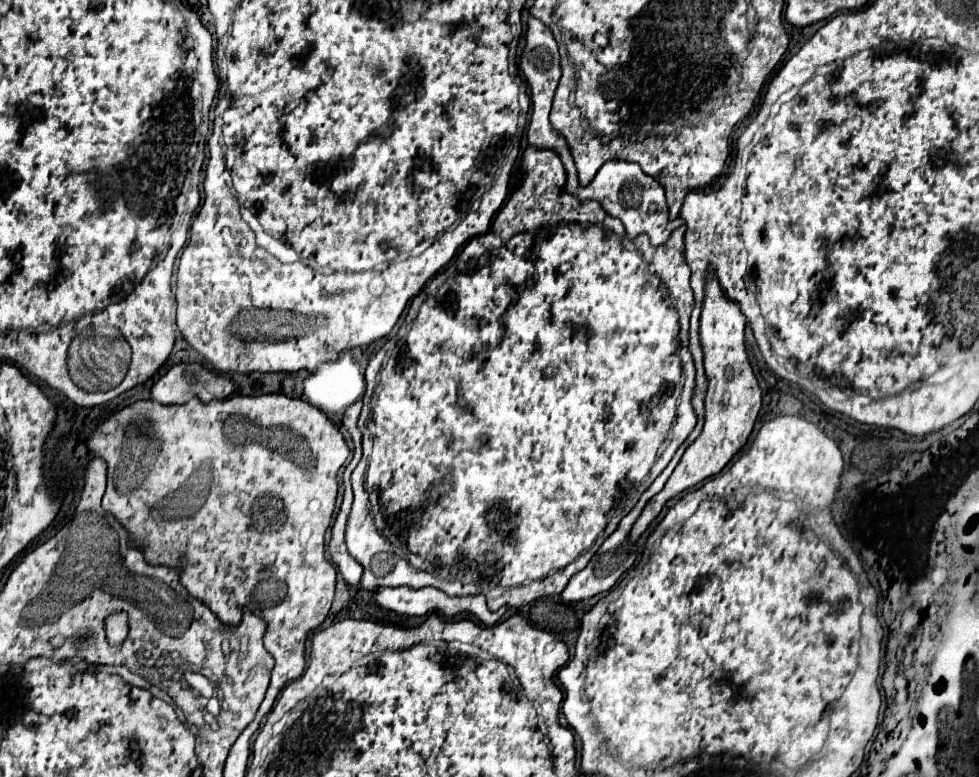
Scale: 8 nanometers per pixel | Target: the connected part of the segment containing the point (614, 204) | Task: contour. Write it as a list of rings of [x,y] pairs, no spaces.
[[[612,159],[602,165],[602,171],[598,171],[598,175],[586,187],[582,187],[578,183],[576,171],[566,171],[566,173],[568,173],[566,191],[574,193],[580,201],[582,199],[598,199],[602,203],[602,207],[612,217],[620,217],[630,239],[634,239],[640,233],[648,233],[652,245],[662,245],[670,237],[670,233],[684,223],[680,217],[676,221],[668,219],[668,205],[666,205],[666,197],[664,197],[664,187],[654,177],[646,175],[638,167],[638,163]]]

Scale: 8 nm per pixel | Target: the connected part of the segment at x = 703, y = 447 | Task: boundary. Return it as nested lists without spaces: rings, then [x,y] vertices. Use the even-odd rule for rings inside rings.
[[[710,273],[708,285],[706,285],[706,299],[704,309],[700,317],[700,341],[704,351],[704,367],[708,375],[708,391],[706,391],[706,423],[700,433],[700,437],[686,449],[684,457],[676,465],[674,473],[670,475],[664,489],[652,497],[640,515],[640,519],[634,523],[630,541],[636,541],[650,523],[660,515],[666,501],[674,499],[682,491],[698,485],[700,481],[720,473],[728,461],[744,447],[748,441],[748,435],[752,433],[752,427],[756,423],[760,405],[762,405],[762,391],[758,387],[758,381],[754,377],[754,371],[750,367],[746,347],[744,347],[744,327],[746,317],[742,315],[740,307],[734,305],[734,301],[726,299],[716,277]]]

